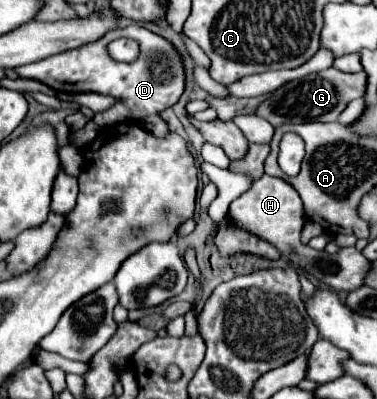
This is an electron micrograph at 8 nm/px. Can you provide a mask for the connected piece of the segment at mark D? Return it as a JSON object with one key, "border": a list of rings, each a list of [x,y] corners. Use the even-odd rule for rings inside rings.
{"border":[[[128,25],[126,29],[114,29],[108,31],[106,37],[96,39],[88,45],[68,49],[64,53],[50,55],[42,61],[28,63],[16,69],[20,77],[30,77],[38,79],[40,83],[46,83],[48,87],[64,93],[84,93],[84,91],[94,91],[94,93],[104,93],[112,95],[118,102],[102,113],[96,113],[93,121],[100,127],[110,127],[117,123],[136,121],[152,115],[152,113],[162,113],[164,109],[172,107],[178,97],[184,91],[184,69],[180,55],[174,51],[174,47],[154,35],[152,31],[138,27],[138,25]],[[118,37],[130,37],[140,41],[140,57],[134,63],[116,63],[108,57],[106,45]]]}

